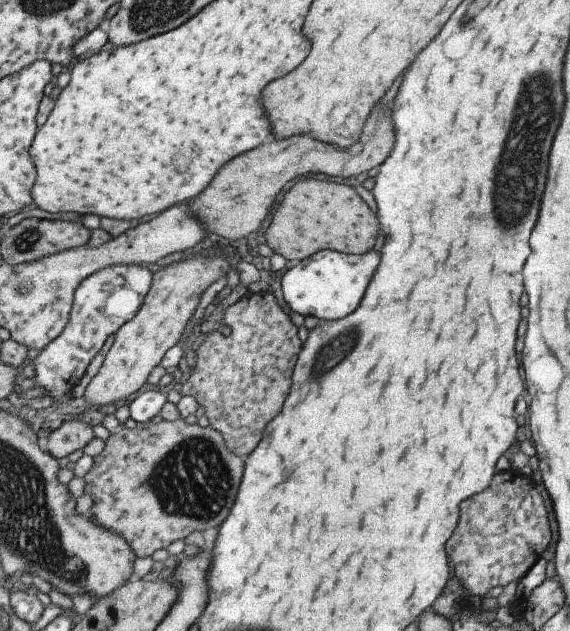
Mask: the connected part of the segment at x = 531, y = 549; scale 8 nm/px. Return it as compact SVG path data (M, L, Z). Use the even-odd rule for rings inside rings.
M514 470L496 472L492 486L460 504L460 522L446 542L455 575L471 596L480 599L496 586L520 580L550 542L546 508L532 480ZM540 526L540 530L538 530ZM456 560L462 560L456 568Z

